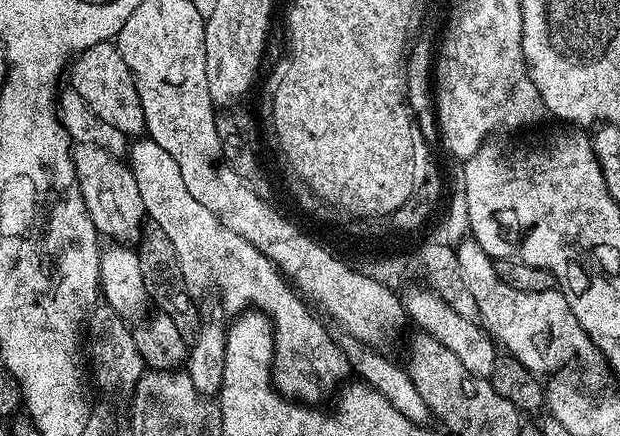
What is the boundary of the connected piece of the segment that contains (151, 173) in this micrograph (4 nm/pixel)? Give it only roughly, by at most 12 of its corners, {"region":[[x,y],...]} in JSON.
{"region":[[160,143],[128,164],[180,271],[270,318],[275,389],[318,403],[351,376],[274,262],[192,199]]}

